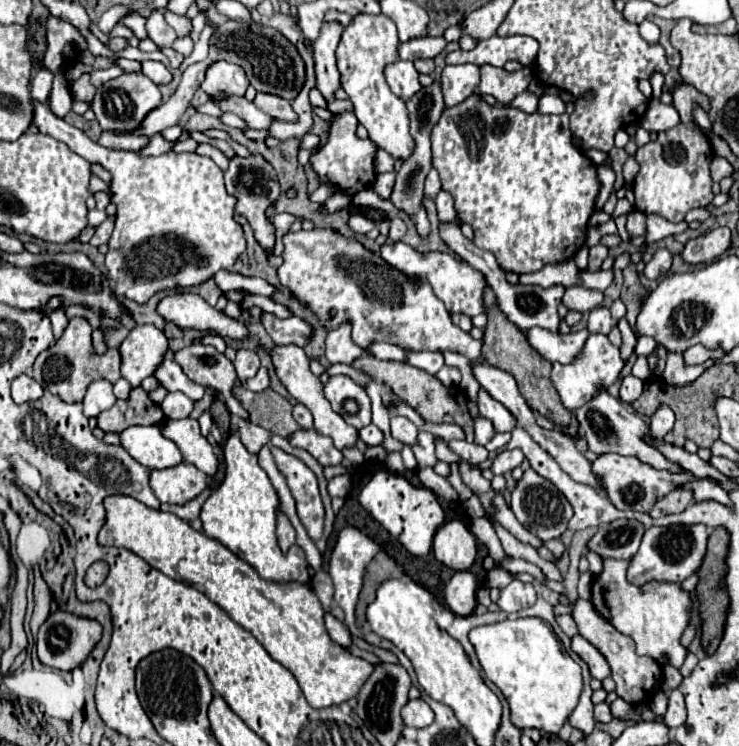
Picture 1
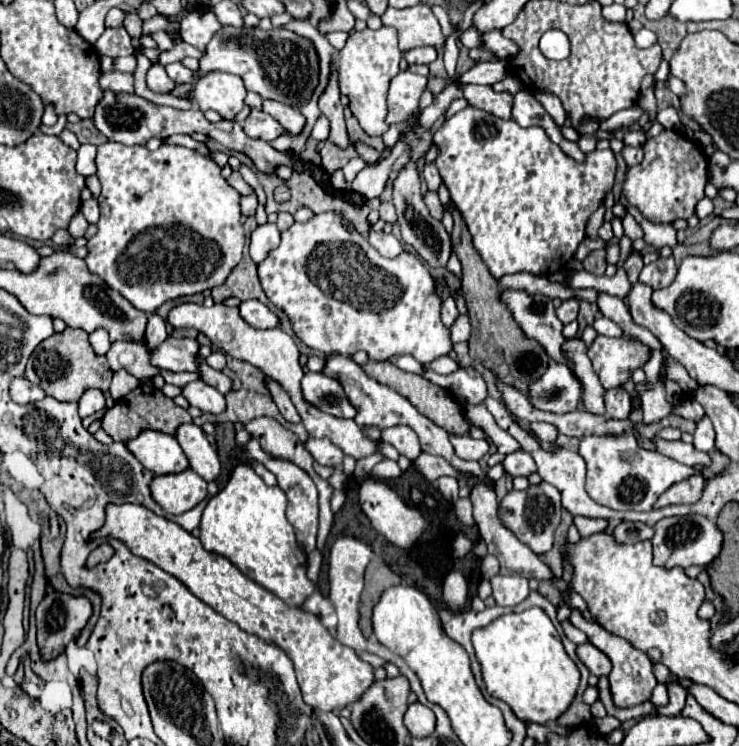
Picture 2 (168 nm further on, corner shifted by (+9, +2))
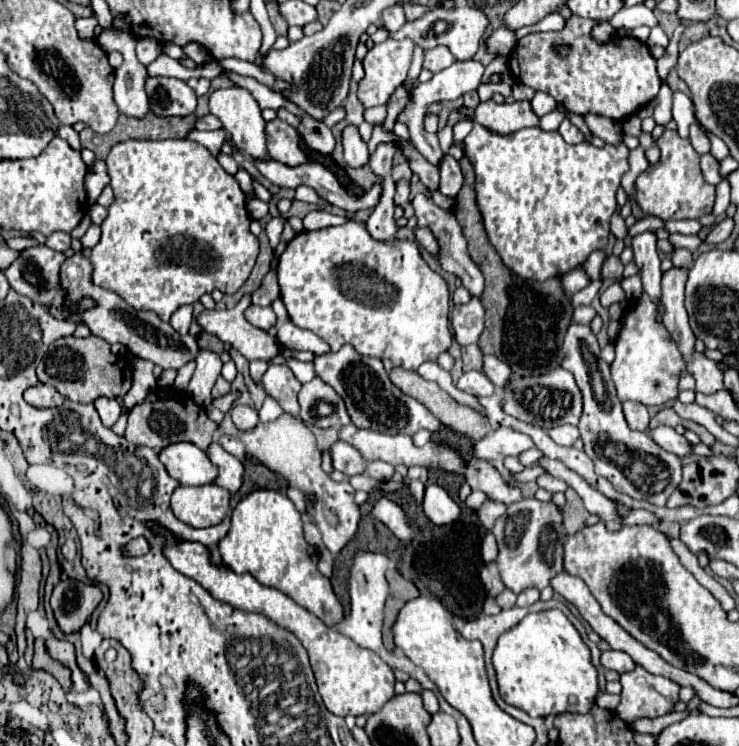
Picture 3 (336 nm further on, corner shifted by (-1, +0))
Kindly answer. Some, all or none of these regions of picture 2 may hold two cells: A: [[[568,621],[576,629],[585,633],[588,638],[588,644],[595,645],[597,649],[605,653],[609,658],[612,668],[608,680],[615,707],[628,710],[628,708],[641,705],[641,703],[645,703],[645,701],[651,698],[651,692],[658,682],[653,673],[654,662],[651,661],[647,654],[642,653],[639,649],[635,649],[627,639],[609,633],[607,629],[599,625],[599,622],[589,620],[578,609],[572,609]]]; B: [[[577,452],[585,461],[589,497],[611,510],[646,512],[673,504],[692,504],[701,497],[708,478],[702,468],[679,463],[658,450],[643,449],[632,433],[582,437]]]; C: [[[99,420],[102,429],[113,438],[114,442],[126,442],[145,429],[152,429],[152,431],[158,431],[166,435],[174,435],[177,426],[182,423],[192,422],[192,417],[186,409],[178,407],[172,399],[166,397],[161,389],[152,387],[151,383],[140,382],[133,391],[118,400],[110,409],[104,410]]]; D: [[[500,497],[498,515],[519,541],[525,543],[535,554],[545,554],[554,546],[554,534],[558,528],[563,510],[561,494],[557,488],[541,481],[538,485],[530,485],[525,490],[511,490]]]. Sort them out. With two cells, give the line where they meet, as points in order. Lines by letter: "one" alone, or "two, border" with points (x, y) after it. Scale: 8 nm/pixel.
A: one
B: two, border (704, 475), (689, 476), (671, 484), (654, 501), (652, 508)
C: one
D: one

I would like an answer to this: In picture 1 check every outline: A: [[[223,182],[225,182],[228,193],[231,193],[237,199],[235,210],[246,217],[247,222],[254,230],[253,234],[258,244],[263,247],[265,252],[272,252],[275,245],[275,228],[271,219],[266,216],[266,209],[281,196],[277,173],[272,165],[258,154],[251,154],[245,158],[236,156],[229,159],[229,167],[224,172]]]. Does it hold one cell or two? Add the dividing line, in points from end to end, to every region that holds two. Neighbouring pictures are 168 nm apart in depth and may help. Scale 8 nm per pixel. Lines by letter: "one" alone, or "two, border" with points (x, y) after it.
A: one

